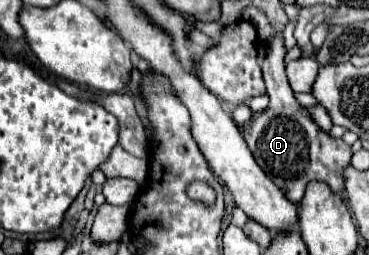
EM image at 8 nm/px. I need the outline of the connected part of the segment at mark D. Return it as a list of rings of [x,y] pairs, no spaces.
[[[274,32],[268,40],[266,58],[262,60],[262,76],[266,82],[266,92],[270,96],[270,106],[264,112],[254,114],[250,124],[244,124],[244,140],[260,168],[296,206],[304,198],[306,186],[312,180],[326,182],[334,194],[344,196],[344,168],[350,164],[352,150],[342,140],[334,140],[326,132],[322,132],[308,116],[306,108],[296,102],[284,72],[284,56],[284,38],[282,34]]]

